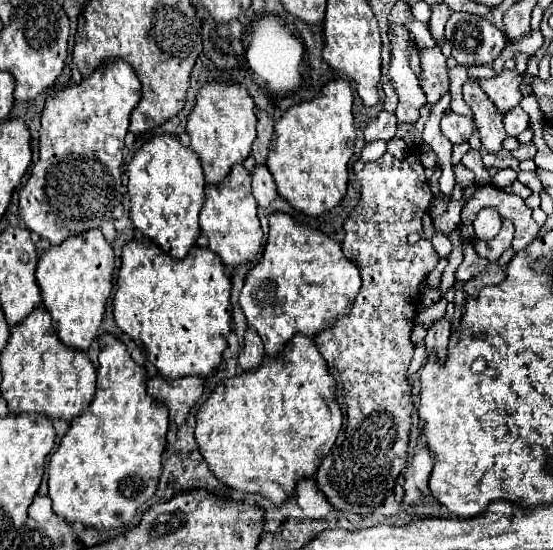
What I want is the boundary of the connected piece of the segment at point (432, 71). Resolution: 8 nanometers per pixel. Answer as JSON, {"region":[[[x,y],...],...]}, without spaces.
{"region":[[[437,47],[425,49],[421,53],[421,89],[427,95],[427,103],[435,105],[447,91],[449,91],[449,75],[447,75],[447,63],[441,53],[429,53],[439,51]]]}

